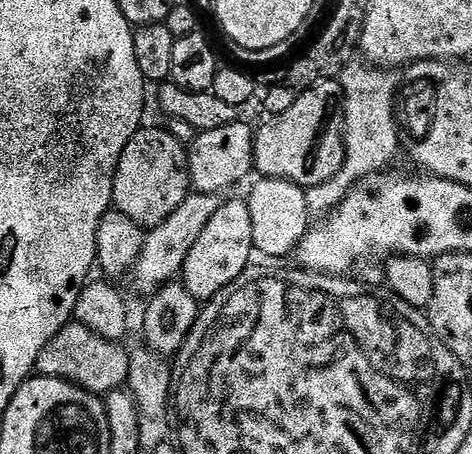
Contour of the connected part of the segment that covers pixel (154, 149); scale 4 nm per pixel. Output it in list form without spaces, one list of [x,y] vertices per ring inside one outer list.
[[[168,128],[137,130],[118,160],[112,185],[113,207],[130,216],[134,224],[151,228],[162,224],[166,216],[170,216],[170,212],[174,212],[174,208],[188,198],[189,193],[186,146],[175,139]]]

